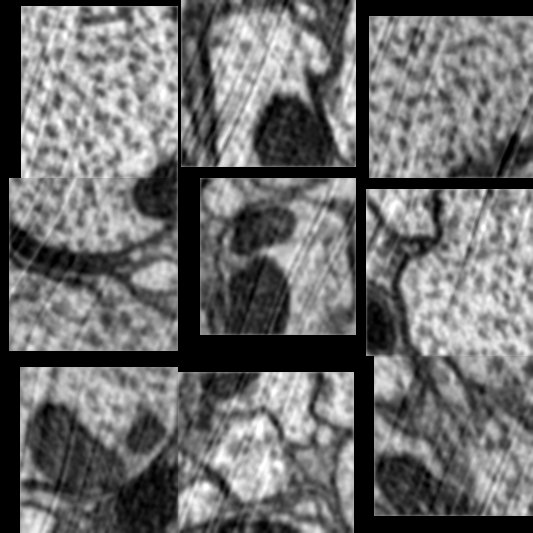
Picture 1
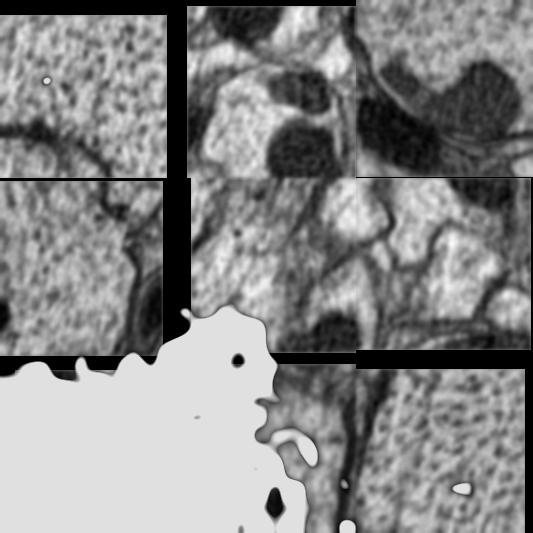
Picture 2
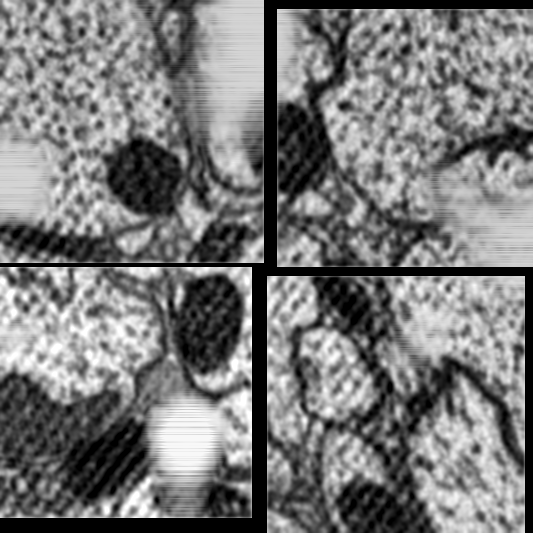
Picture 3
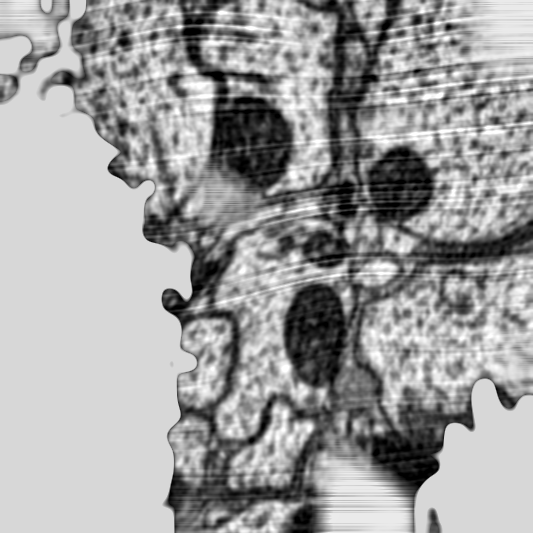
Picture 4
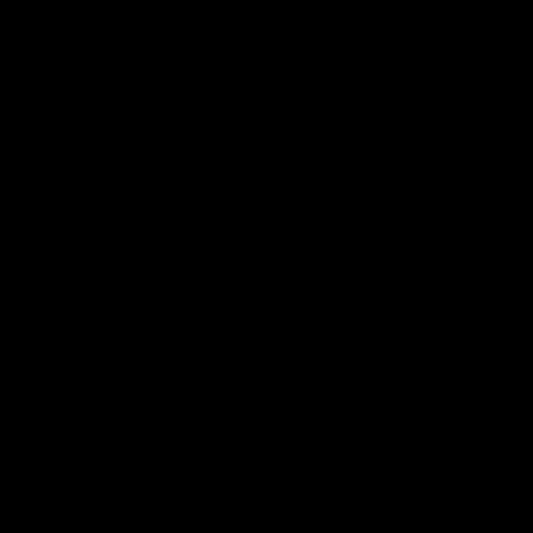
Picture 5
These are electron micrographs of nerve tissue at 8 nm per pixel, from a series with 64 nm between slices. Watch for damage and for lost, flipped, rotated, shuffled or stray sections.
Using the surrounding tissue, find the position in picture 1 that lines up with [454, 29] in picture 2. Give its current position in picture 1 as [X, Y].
[76, 372]

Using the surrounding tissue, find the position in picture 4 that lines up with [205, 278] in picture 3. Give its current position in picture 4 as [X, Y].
[325, 280]

